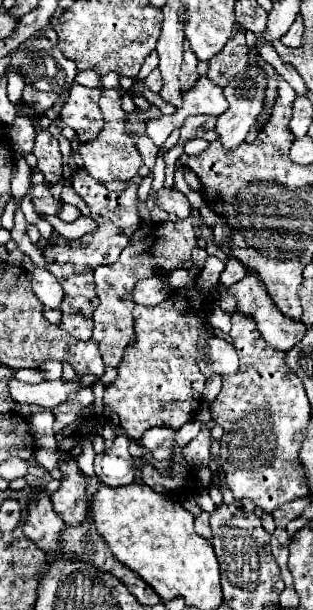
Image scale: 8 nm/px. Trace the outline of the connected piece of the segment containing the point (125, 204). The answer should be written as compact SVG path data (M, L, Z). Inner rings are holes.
M77 167L77 171L71 177L73 181L73 189L79 197L83 197L83 201L89 205L91 209L91 217L99 223L99 229L93 233L93 241L87 249L81 249L81 241L67 241L63 239L59 233L53 233L53 241L49 243L49 247L43 249L43 255L47 257L49 271L57 277L57 281L63 285L65 297L63 303L59 305L59 311L63 313L63 321L61 321L61 329L67 331L69 335L77 337L77 339L89 339L91 337L91 315L93 315L93 297L95 297L95 283L93 283L93 271L99 265L107 265L107 263L115 263L121 255L121 251L127 247L129 237L141 227L141 219L139 219L139 197L137 197L137 185L127 181L127 187L123 191L109 191L107 187L103 187L99 181L95 181L85 169Z

